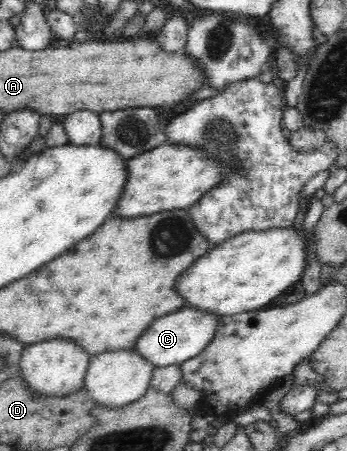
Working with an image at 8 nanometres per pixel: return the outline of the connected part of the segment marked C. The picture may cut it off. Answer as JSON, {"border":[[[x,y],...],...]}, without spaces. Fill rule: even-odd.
{"border":[[[184,306],[174,313],[163,315],[150,323],[144,333],[138,337],[132,350],[138,351],[138,355],[142,355],[142,358],[148,360],[154,368],[180,365],[186,360],[196,357],[202,349],[205,349],[206,343],[212,341],[218,318],[220,317],[217,317],[216,314],[208,314],[206,311]]]}

